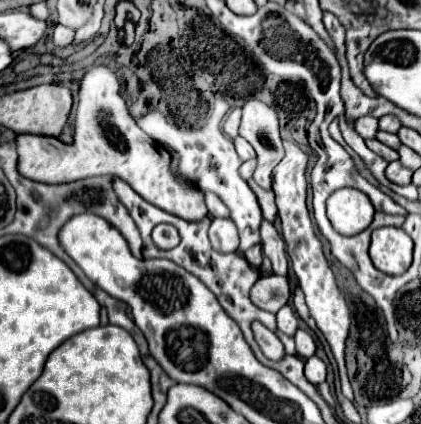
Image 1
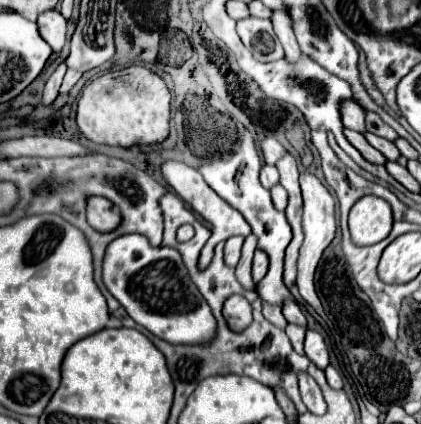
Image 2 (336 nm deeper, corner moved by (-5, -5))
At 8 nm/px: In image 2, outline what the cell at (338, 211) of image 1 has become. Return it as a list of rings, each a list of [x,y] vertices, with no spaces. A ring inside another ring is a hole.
[[[362,196],[350,210],[352,242],[370,246],[384,240],[392,230],[392,208],[378,196]]]

